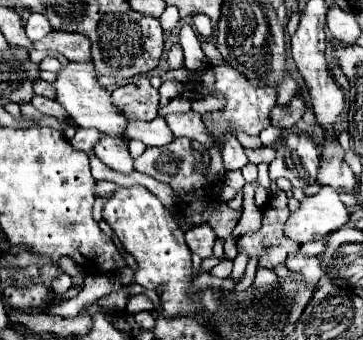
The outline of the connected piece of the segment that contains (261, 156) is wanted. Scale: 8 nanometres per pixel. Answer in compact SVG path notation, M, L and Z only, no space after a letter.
M261 147L261 149L255 149L255 151L245 149L245 153L247 153L249 161L255 163L255 165L259 165L259 163L267 163L269 165L275 159L275 149L273 147Z

